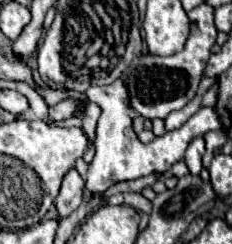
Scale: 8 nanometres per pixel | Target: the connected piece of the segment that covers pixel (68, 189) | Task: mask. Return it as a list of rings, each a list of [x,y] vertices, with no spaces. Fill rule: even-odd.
[[[75,168],[69,170],[67,176],[63,178],[61,190],[55,198],[55,206],[57,206],[57,212],[61,218],[67,218],[83,202],[83,188],[85,188],[85,182],[77,174],[77,170]]]

